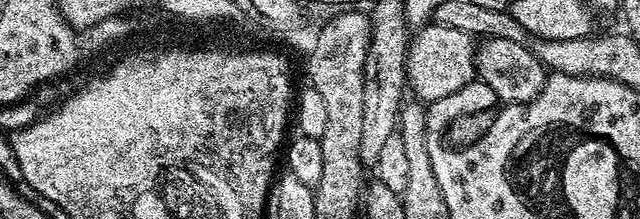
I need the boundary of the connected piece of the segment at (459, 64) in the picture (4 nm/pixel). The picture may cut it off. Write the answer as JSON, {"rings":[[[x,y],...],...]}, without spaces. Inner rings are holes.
{"rings":[[[430,22],[412,37],[408,51],[405,55],[405,74],[408,87],[418,101],[432,102],[439,98],[447,98],[447,94],[455,94],[463,86],[474,83],[477,71],[477,57],[475,55],[474,37],[468,36],[463,30],[455,30],[455,26],[443,26]]]}

